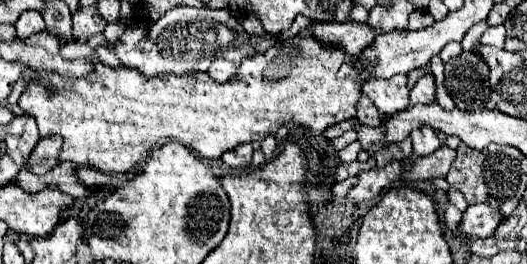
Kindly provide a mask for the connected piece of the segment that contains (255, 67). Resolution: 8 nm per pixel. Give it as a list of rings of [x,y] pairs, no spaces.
[[[303,29],[301,33],[297,33],[295,37],[291,39],[285,39],[285,41],[279,41],[275,43],[275,47],[271,47],[269,51],[265,51],[263,55],[253,55],[253,57],[247,57],[243,59],[235,79],[229,79],[225,83],[217,83],[213,81],[211,77],[207,77],[207,73],[197,73],[197,75],[191,75],[191,77],[179,77],[179,75],[157,75],[157,77],[147,77],[143,75],[141,71],[135,71],[135,69],[129,69],[129,67],[121,67],[121,69],[111,69],[111,67],[105,67],[105,65],[95,65],[95,71],[87,77],[81,77],[81,79],[75,79],[75,77],[61,77],[57,73],[41,73],[41,83],[39,81],[31,81],[27,83],[21,99],[19,99],[19,107],[27,113],[27,115],[33,115],[37,119],[37,125],[39,125],[39,133],[41,137],[45,135],[61,135],[63,137],[63,149],[59,153],[59,161],[73,161],[73,163],[79,163],[79,165],[93,165],[97,167],[99,171],[107,173],[107,175],[127,175],[131,171],[131,167],[143,163],[143,159],[147,159],[147,155],[155,149],[155,147],[161,147],[163,143],[167,141],[177,141],[189,149],[195,149],[201,157],[205,159],[217,159],[221,157],[223,151],[229,151],[241,143],[251,143],[251,141],[261,141],[265,135],[269,133],[277,133],[277,129],[281,125],[285,125],[287,129],[295,129],[295,127],[309,127],[317,133],[323,133],[327,127],[333,127],[337,125],[339,121],[343,119],[349,119],[349,117],[355,117],[357,113],[357,101],[361,99],[361,85],[363,85],[363,75],[357,77],[357,75],[349,75],[347,79],[339,79],[337,77],[337,71],[343,63],[353,63],[359,55],[345,55],[345,51],[339,51],[339,47],[323,47],[323,43],[315,43],[315,39],[311,39],[311,31]]]

